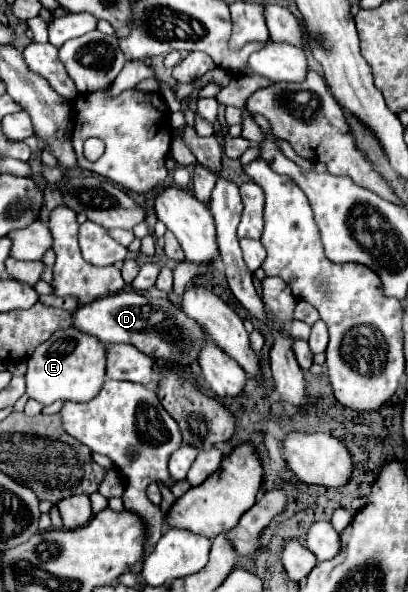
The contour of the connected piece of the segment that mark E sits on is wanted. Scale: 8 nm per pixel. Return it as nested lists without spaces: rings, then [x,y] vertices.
[[[74,325],[56,331],[48,341],[36,347],[28,359],[26,393],[30,399],[40,401],[42,405],[52,405],[54,401],[88,401],[100,393],[104,381],[106,345]]]

